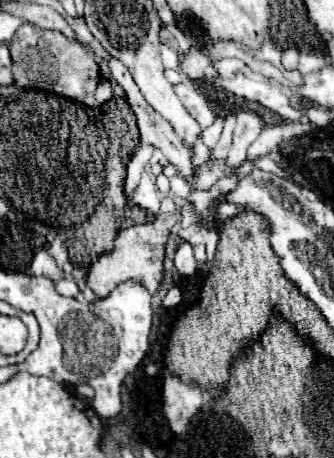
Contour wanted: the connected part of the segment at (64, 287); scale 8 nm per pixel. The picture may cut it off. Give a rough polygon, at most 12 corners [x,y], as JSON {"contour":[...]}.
{"contour":[[62,277],[56,281],[56,291],[64,297],[80,293],[76,281]]}

